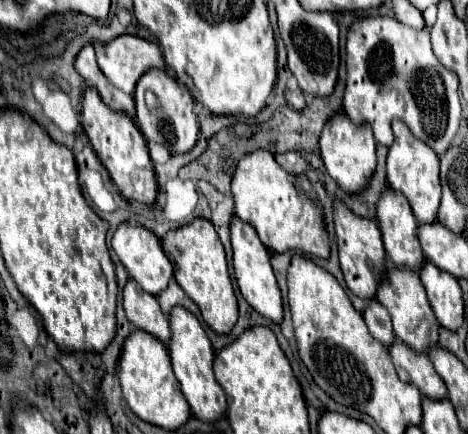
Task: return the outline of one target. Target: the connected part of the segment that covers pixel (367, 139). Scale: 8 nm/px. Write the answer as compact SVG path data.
M338 114L324 124L324 130L320 134L320 156L330 178L336 180L336 184L348 196L356 196L370 184L370 178L376 170L376 140L368 124L358 126L350 122L346 114Z

